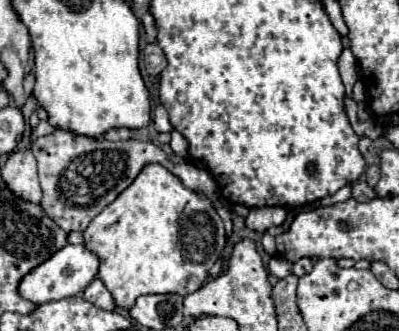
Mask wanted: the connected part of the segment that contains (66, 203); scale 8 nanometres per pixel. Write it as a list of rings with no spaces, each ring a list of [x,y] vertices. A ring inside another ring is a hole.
[[[54,131],[50,135],[38,137],[32,145],[32,153],[38,163],[38,177],[42,187],[42,209],[46,215],[58,223],[66,233],[68,231],[84,231],[90,221],[104,211],[106,205],[110,205],[136,177],[138,173],[150,165],[160,163],[166,167],[172,175],[176,175],[184,187],[190,187],[190,191],[198,191],[206,195],[214,209],[218,211],[220,219],[226,225],[226,231],[232,233],[232,213],[228,205],[224,205],[216,195],[216,181],[206,169],[198,169],[192,163],[174,163],[158,145],[150,141],[106,141],[106,139],[90,139],[90,137],[78,137],[68,131]]]

